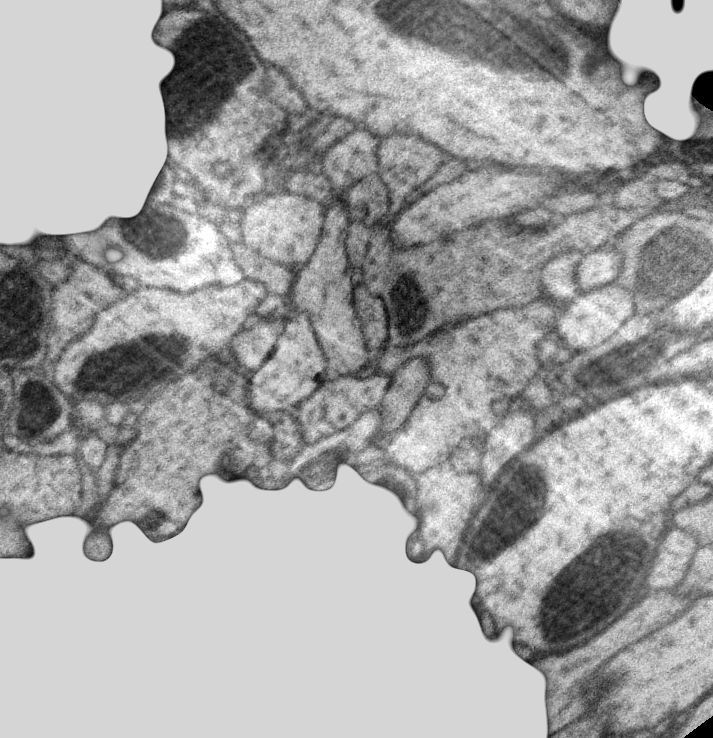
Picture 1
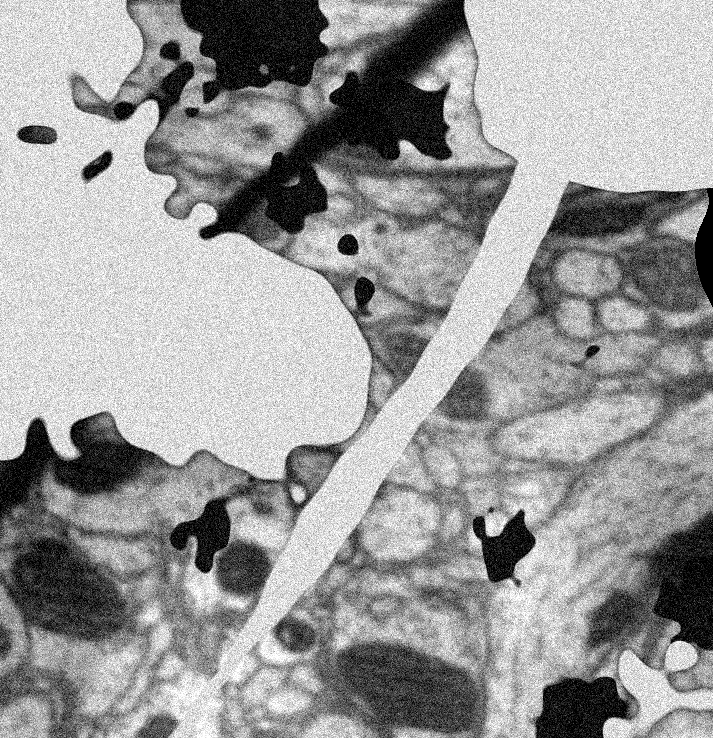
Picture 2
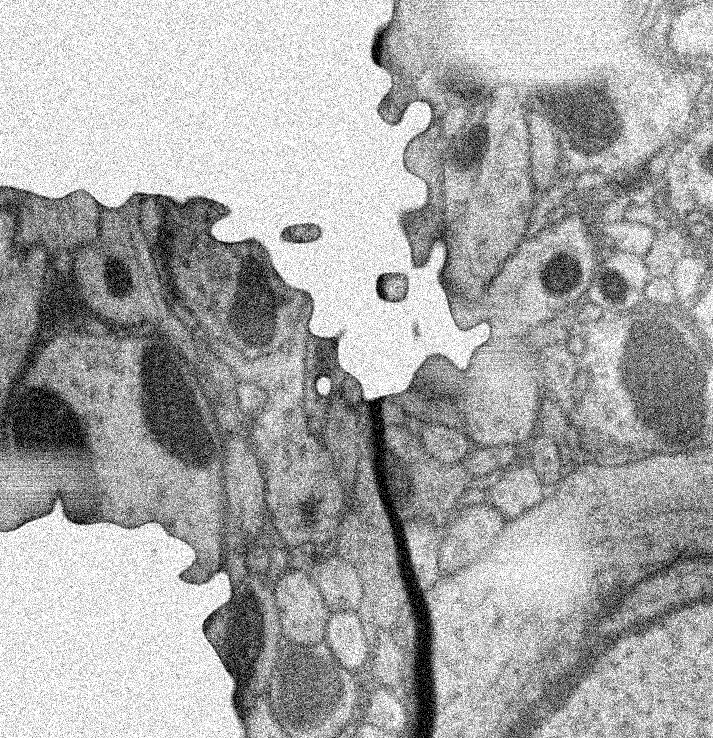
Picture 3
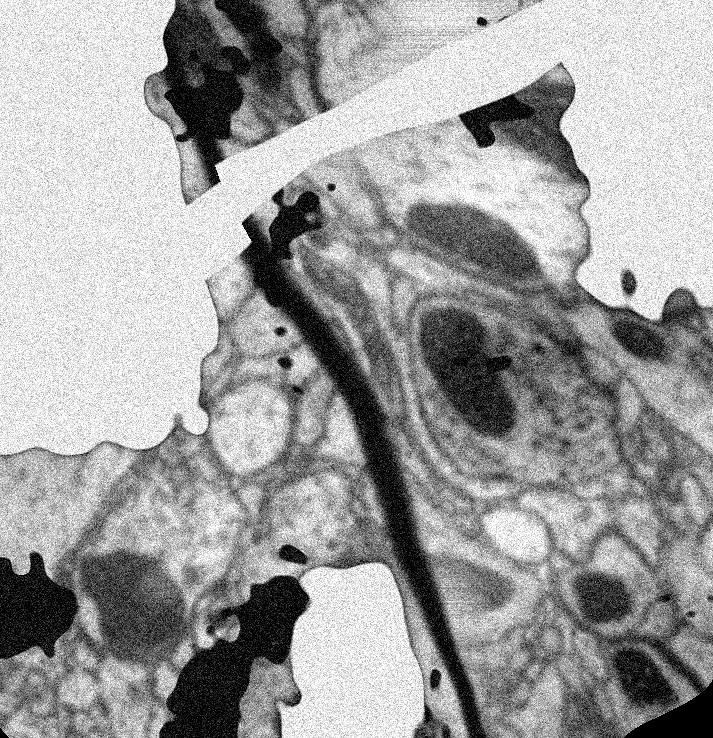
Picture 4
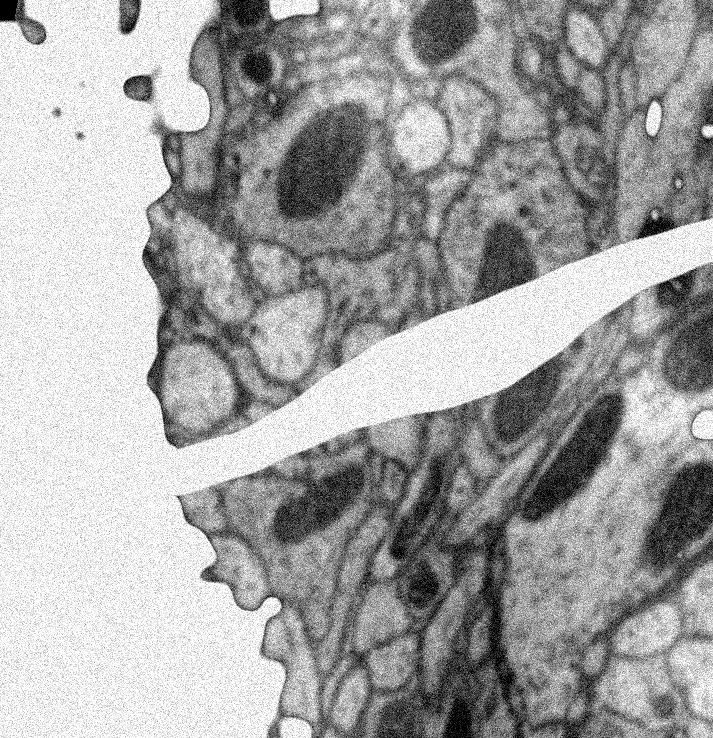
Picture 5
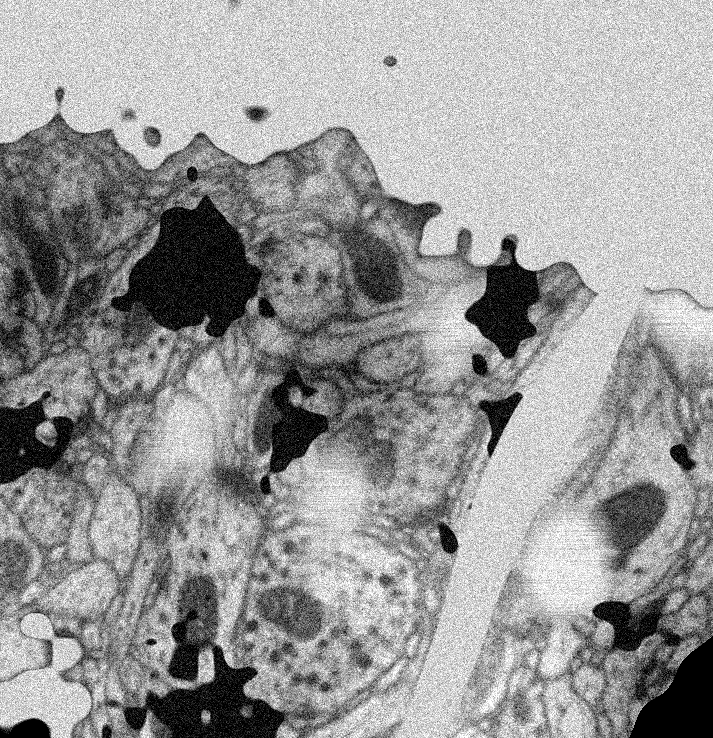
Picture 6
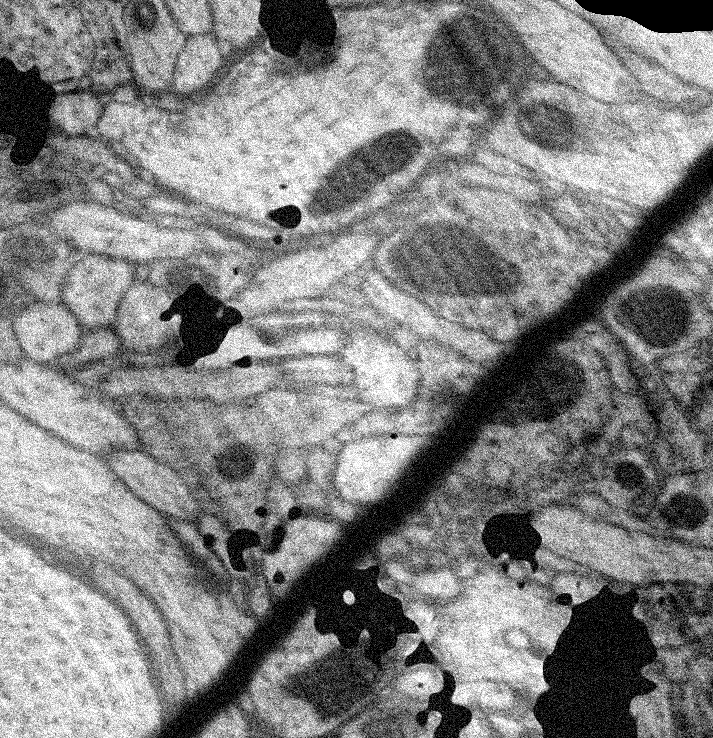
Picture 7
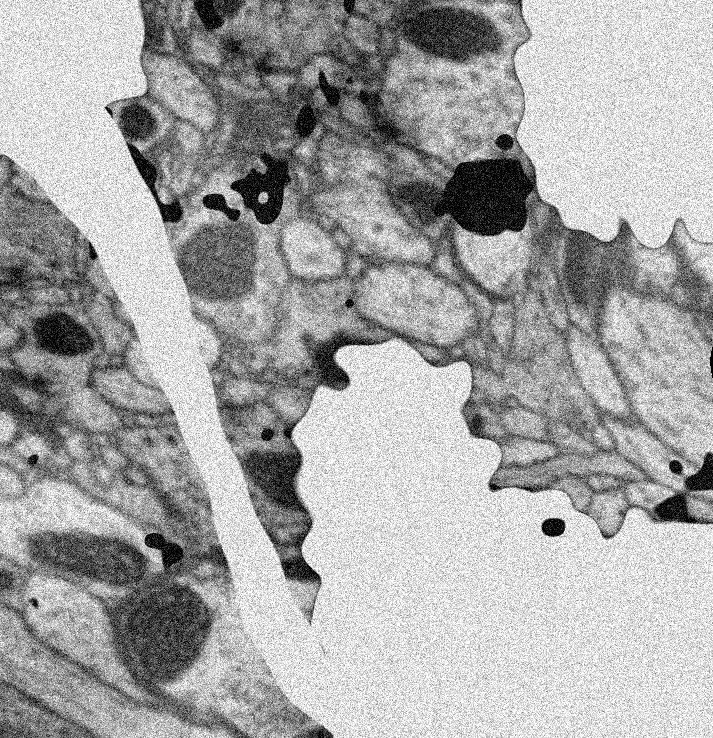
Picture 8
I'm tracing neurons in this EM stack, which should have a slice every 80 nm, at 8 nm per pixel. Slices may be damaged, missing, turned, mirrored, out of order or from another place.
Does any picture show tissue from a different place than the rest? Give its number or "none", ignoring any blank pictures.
6

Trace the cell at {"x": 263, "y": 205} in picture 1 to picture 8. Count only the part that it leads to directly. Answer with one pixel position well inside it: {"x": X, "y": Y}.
{"x": 496, "y": 246}

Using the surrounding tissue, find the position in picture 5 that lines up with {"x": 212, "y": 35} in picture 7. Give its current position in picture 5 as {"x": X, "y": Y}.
{"x": 678, "y": 617}

